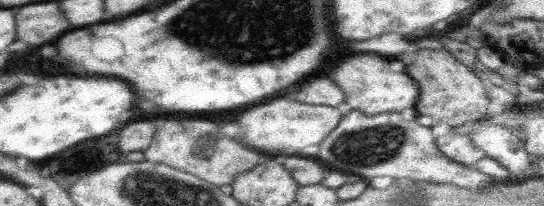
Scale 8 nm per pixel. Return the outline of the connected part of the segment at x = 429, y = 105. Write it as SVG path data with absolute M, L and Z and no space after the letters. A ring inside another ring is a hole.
M419 49L415 60L404 66L404 71L417 83L417 100L414 105L417 118L428 116L431 118L429 130L433 138L445 135L453 126L461 126L467 122L475 122L486 118L486 107L489 103L484 84L467 66L455 60L447 50Z

